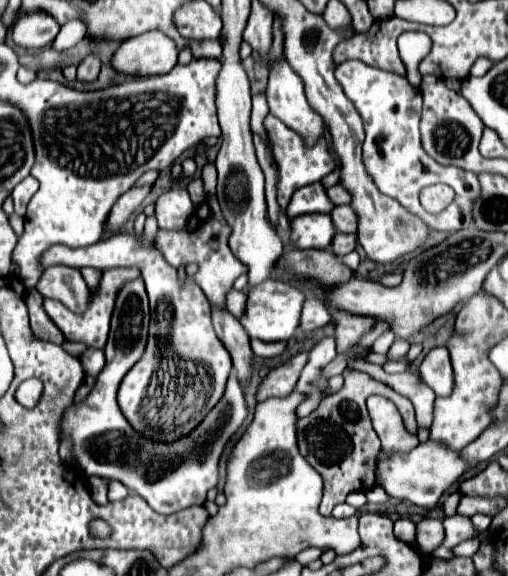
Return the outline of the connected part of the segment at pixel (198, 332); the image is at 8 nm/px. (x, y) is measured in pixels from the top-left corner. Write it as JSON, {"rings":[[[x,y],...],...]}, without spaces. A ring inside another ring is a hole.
{"rings":[[[119,233],[83,249],[53,247],[43,255],[43,265],[93,267],[99,271],[107,267],[139,265],[149,301],[155,301],[155,321],[149,323],[147,349],[125,375],[117,401],[127,421],[131,421],[131,425],[147,437],[173,441],[191,433],[221,399],[231,373],[231,357],[213,331],[211,305],[207,297],[203,297],[199,285],[195,285],[189,277],[181,279],[177,269],[167,263],[155,241],[149,247],[143,243],[143,233]],[[175,387],[179,387],[179,397],[173,397],[171,401]]]}

